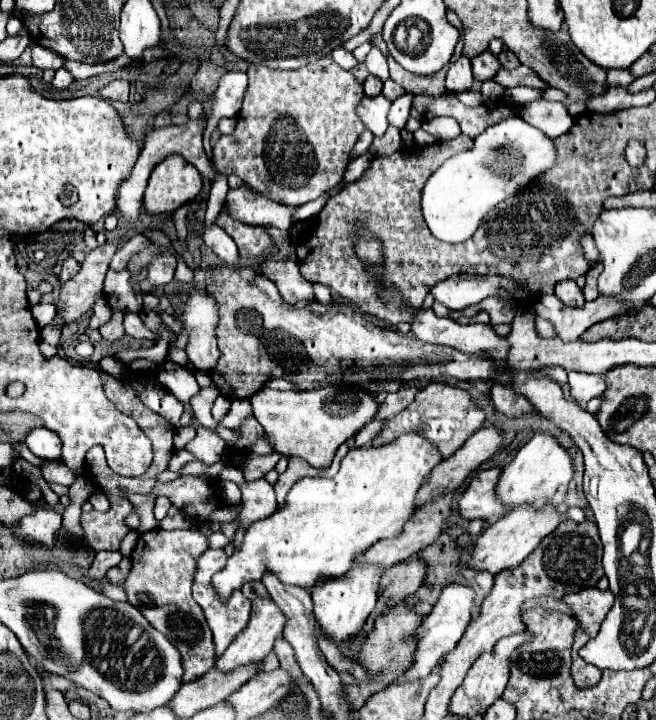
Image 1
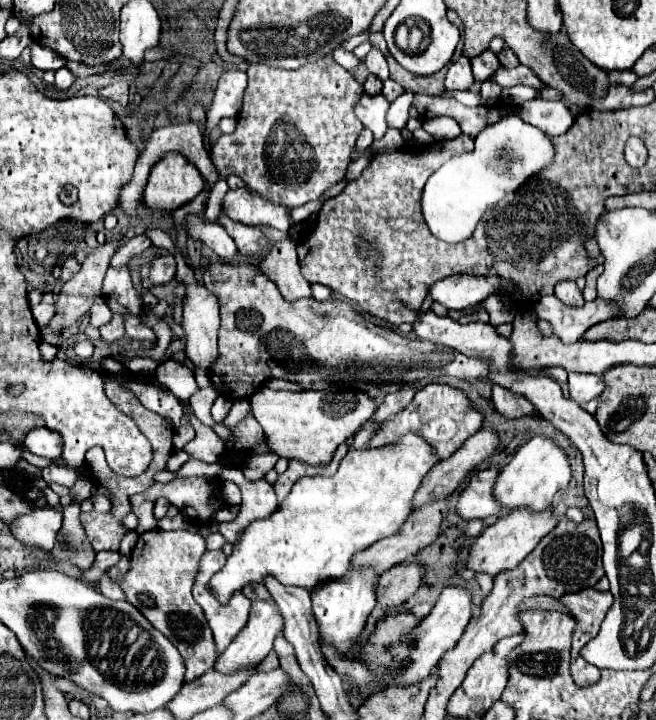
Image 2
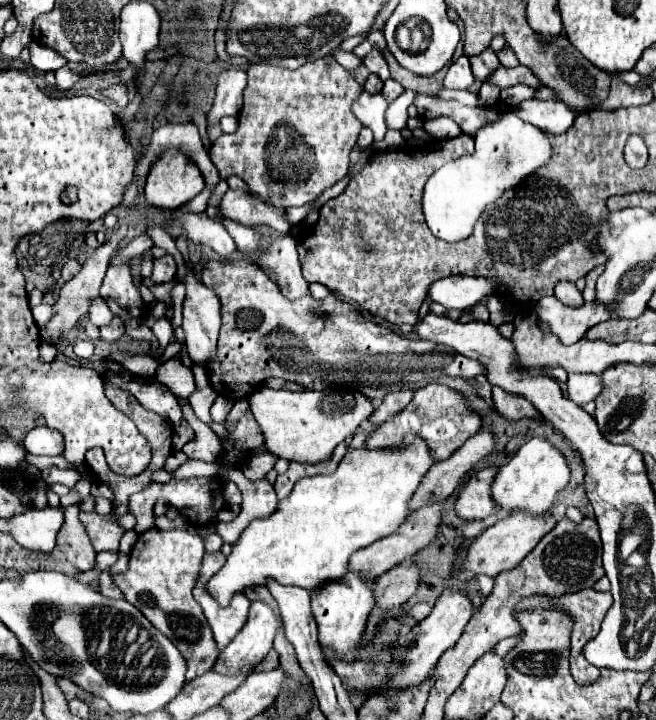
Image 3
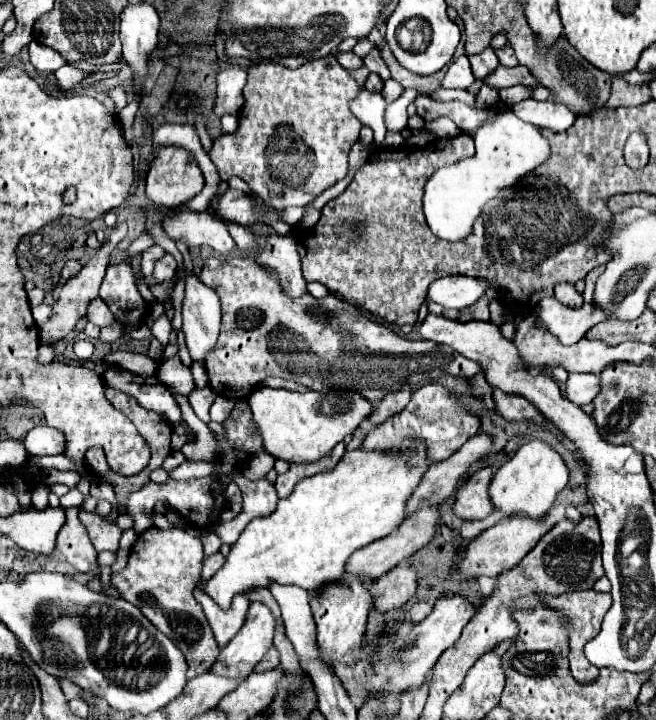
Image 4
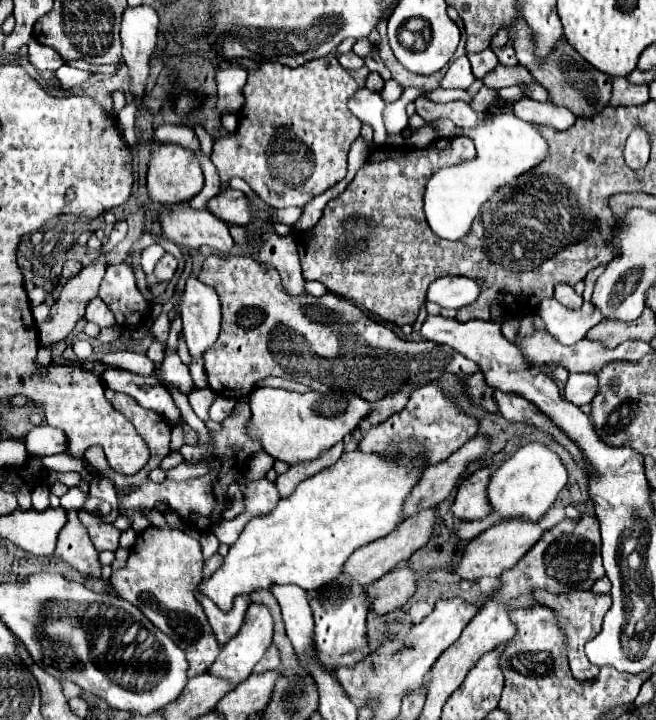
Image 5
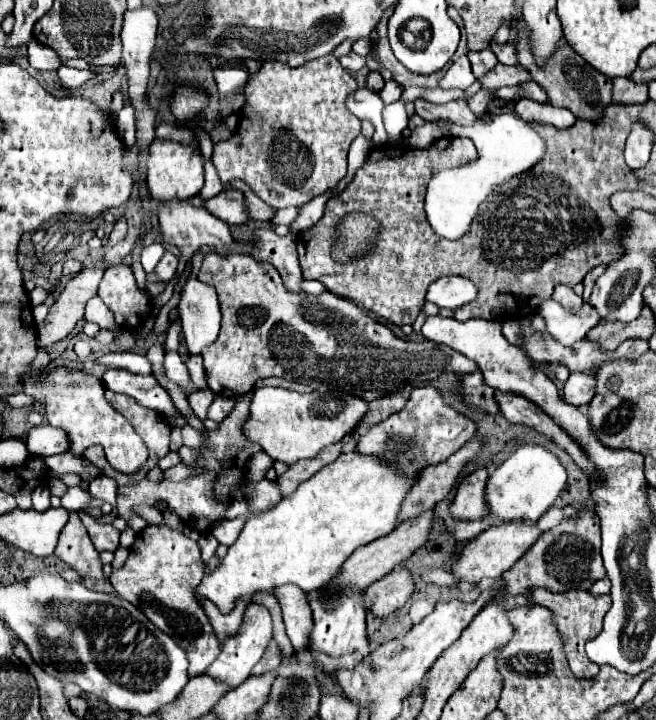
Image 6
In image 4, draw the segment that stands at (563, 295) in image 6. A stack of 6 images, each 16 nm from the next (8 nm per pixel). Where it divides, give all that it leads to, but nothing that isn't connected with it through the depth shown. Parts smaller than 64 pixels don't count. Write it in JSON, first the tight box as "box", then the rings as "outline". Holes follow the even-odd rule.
{"box":[554,282,584,308],"outline":[[[560,282],[560,284],[556,284],[554,296],[556,296],[564,306],[570,306],[570,308],[580,308],[580,306],[584,304],[582,294],[580,294],[580,292],[576,290],[576,286],[570,284],[570,282]]]}

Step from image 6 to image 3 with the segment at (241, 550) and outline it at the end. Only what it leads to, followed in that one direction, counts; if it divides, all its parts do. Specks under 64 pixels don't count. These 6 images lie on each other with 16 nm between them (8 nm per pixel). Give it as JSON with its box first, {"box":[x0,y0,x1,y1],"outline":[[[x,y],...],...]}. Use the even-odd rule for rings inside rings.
{"box":[208,434,436,606],"outline":[[[408,434],[400,446],[384,450],[348,450],[332,476],[302,478],[278,504],[274,514],[248,524],[248,528],[240,534],[240,540],[234,544],[226,564],[210,578],[208,592],[212,592],[222,606],[228,606],[236,592],[242,592],[252,584],[266,584],[268,576],[280,584],[292,584],[306,590],[314,590],[330,580],[340,580],[348,572],[350,556],[354,552],[398,532],[400,524],[408,518],[408,504],[414,492],[432,464],[436,464],[432,450],[428,450],[428,444],[422,438],[412,434]]]}

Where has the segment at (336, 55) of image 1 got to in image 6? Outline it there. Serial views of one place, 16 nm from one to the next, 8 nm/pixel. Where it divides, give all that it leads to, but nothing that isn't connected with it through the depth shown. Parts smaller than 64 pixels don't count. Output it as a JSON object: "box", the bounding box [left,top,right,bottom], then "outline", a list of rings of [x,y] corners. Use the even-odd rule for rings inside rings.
{"box":[340,52,366,70],"outline":[[[350,52],[350,54],[346,54],[346,56],[340,58],[340,64],[342,64],[346,70],[360,70],[360,68],[366,66],[366,58]]]}

